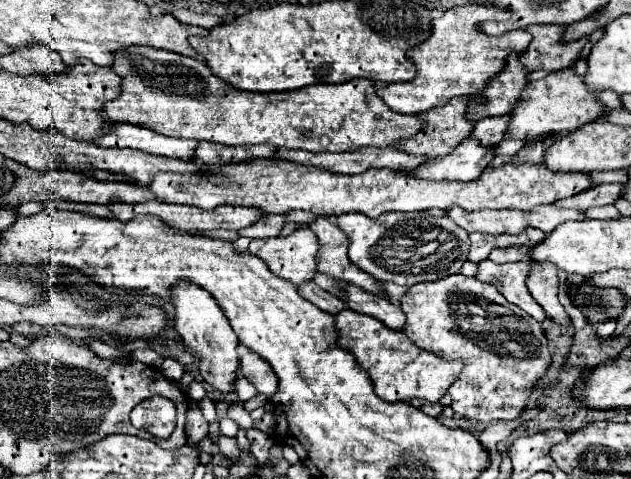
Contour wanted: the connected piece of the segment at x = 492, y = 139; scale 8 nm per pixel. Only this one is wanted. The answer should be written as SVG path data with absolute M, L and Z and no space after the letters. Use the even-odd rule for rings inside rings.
M508 115L502 117L484 117L476 121L476 129L472 129L472 139L480 139L484 147L494 147L504 139L504 129L508 125Z

